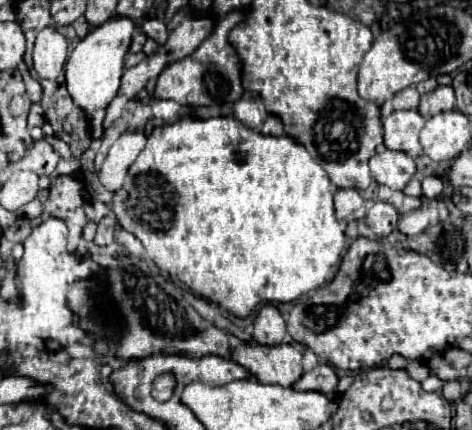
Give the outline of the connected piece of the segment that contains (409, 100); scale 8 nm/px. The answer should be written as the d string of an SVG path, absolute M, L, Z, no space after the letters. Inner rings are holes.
M405 88L401 92L397 92L389 102L385 102L381 106L381 116L387 116L395 110L407 110L407 108L417 108L419 102L419 94L415 88Z

